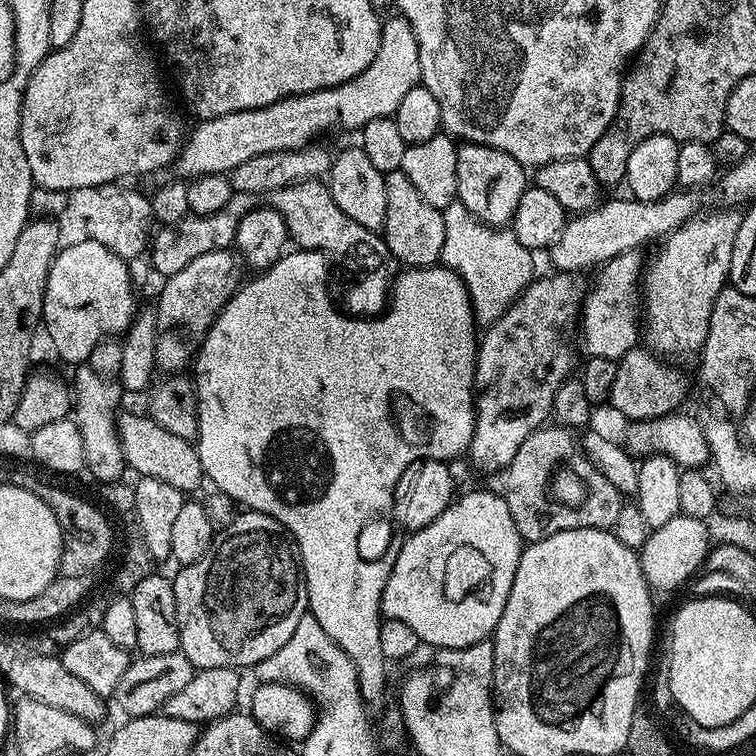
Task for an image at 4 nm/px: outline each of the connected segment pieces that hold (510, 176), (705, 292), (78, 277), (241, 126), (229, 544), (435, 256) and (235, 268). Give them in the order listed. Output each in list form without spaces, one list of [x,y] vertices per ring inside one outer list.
[[[467,142],[457,147],[456,157],[458,158],[456,194],[459,203],[464,204],[466,210],[470,210],[470,214],[474,214],[474,218],[478,218],[484,224],[491,224],[494,228],[511,225],[514,210],[518,210],[522,194],[530,186],[530,176],[524,165],[510,158],[510,154],[502,150]]]
[[[723,207],[717,212],[701,211],[691,216],[663,241],[664,249],[643,273],[642,340],[660,358],[695,357],[704,347],[714,302],[728,284],[734,237],[742,215],[739,207]]]
[[[98,241],[79,242],[78,245],[57,251],[49,267],[45,286],[42,328],[48,331],[56,352],[71,366],[80,366],[107,336],[119,337],[128,331],[138,311],[132,293],[129,261],[112,253]]]
[[[393,14],[389,20],[387,17],[383,21],[378,54],[374,62],[366,66],[366,70],[362,70],[362,74],[336,88],[288,96],[270,106],[200,120],[197,128],[183,141],[180,155],[174,161],[174,168],[184,178],[215,172],[228,174],[233,168],[242,166],[246,158],[271,152],[294,152],[298,148],[309,147],[315,141],[312,140],[315,136],[320,136],[331,128],[363,130],[366,122],[374,122],[374,118],[395,117],[403,96],[420,83],[420,59],[414,30],[405,16]]]
[[[241,511],[234,518],[234,522],[230,522],[230,526],[226,526],[226,530],[215,533],[212,545],[208,547],[208,552],[201,560],[193,564],[185,564],[179,571],[177,576],[171,577],[174,586],[174,602],[178,606],[179,651],[184,652],[186,658],[190,658],[193,669],[196,670],[202,668],[244,670],[247,664],[249,666],[260,664],[266,658],[270,658],[270,654],[274,654],[282,646],[286,646],[286,642],[290,642],[290,634],[294,634],[294,630],[298,630],[298,622],[302,622],[302,618],[308,612],[308,587],[304,581],[304,563],[300,561],[300,547],[297,546],[296,539],[278,521],[261,512]]]
[[[402,171],[385,175],[386,222],[382,229],[382,239],[388,248],[391,259],[401,260],[404,266],[430,268],[439,261],[442,242],[446,242],[446,222],[441,209],[430,206],[410,178]]]
[[[223,248],[210,250],[210,254],[201,254],[184,269],[178,270],[178,274],[163,281],[164,289],[154,301],[159,329],[156,333],[156,366],[161,373],[180,374],[185,371],[187,364],[189,367],[193,363],[208,327],[241,287],[244,272],[245,265],[238,259],[237,253]]]

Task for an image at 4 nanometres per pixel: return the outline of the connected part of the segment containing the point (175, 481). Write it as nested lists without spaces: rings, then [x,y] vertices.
[[[123,416],[118,420],[120,433],[120,445],[124,451],[124,462],[129,469],[136,471],[137,477],[149,476],[158,478],[158,482],[170,482],[179,492],[192,494],[200,483],[205,483],[206,477],[200,459],[196,453],[196,445],[193,441],[178,438],[178,434],[170,434],[158,422],[154,422],[151,416]]]

